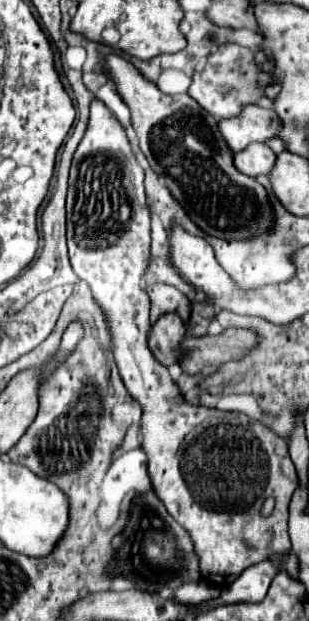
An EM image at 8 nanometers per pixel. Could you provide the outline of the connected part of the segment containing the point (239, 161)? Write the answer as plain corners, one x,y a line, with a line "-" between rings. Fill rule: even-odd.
250,144
246,150
234,154
236,168
246,176
268,176
270,168
274,168
276,154
266,144

